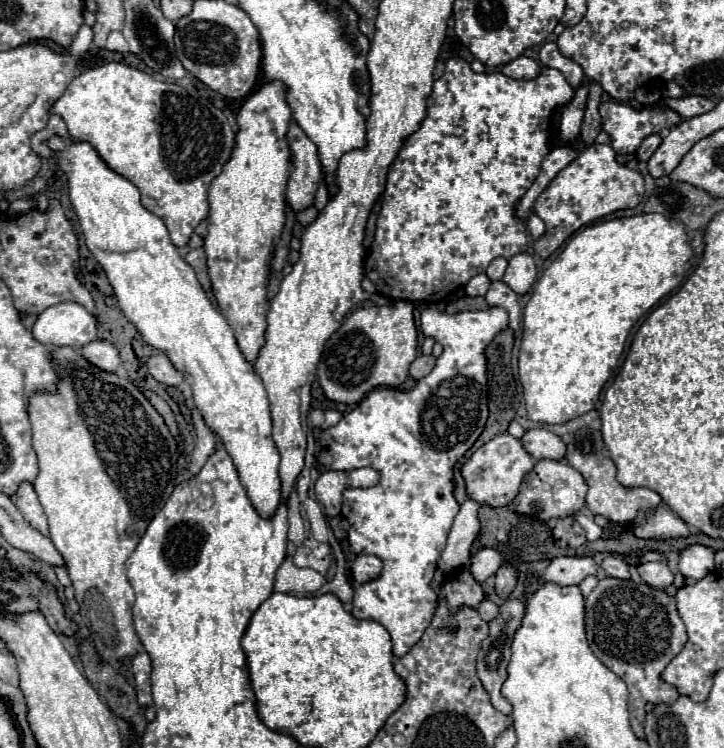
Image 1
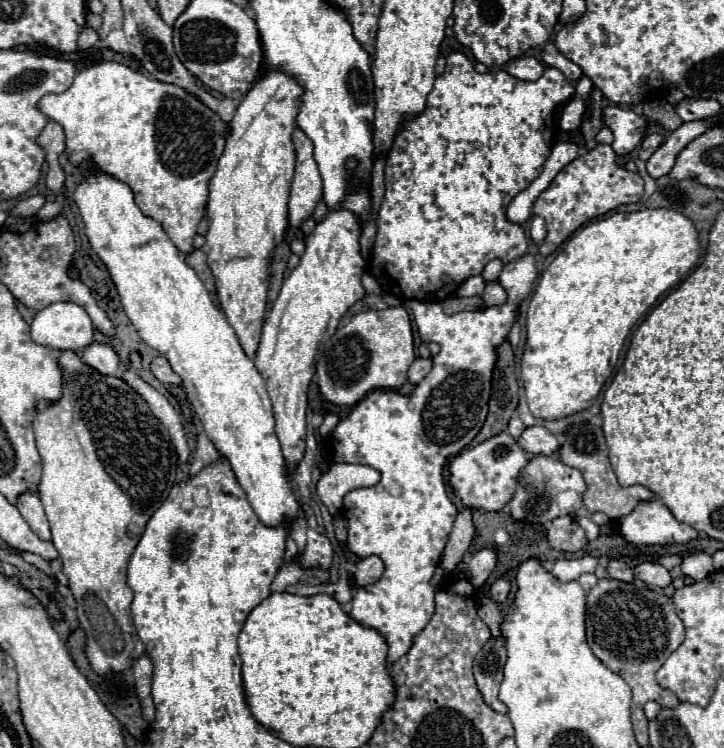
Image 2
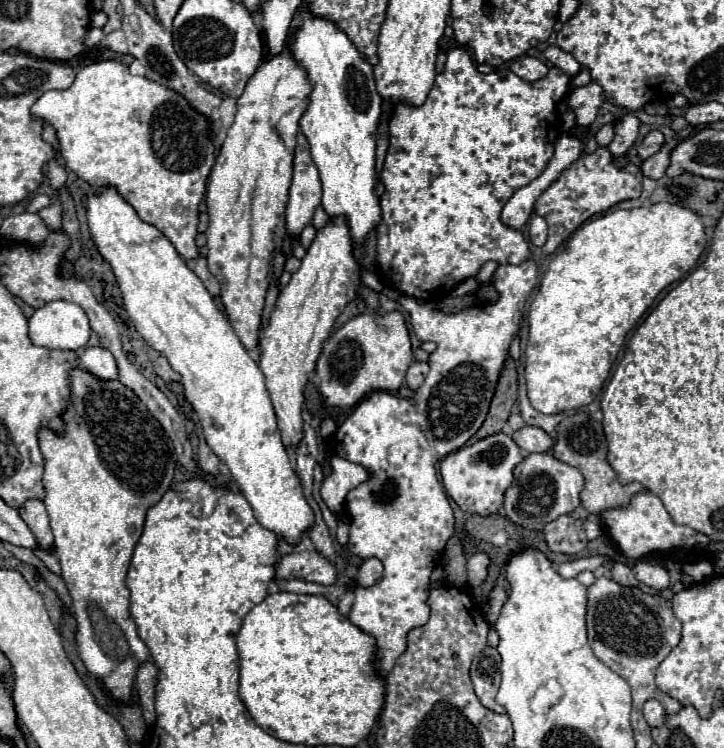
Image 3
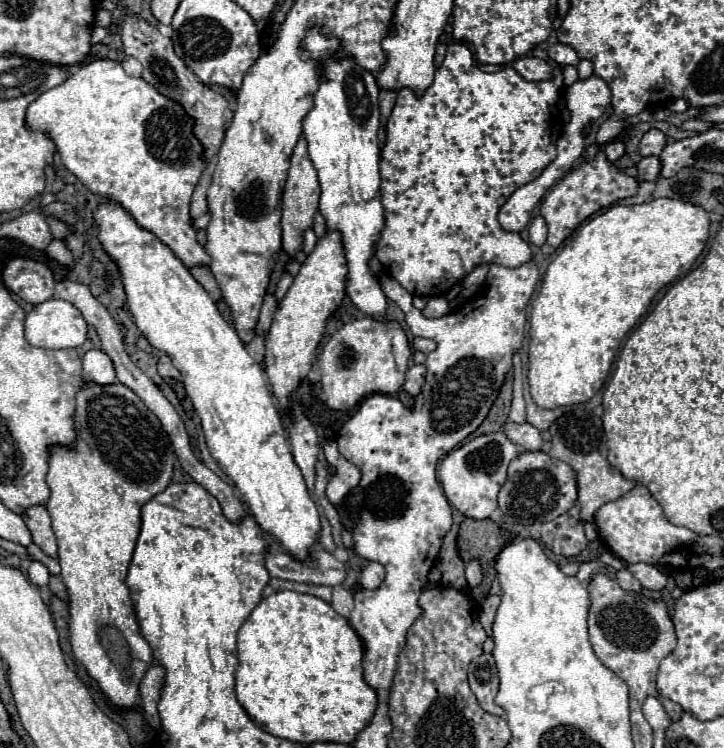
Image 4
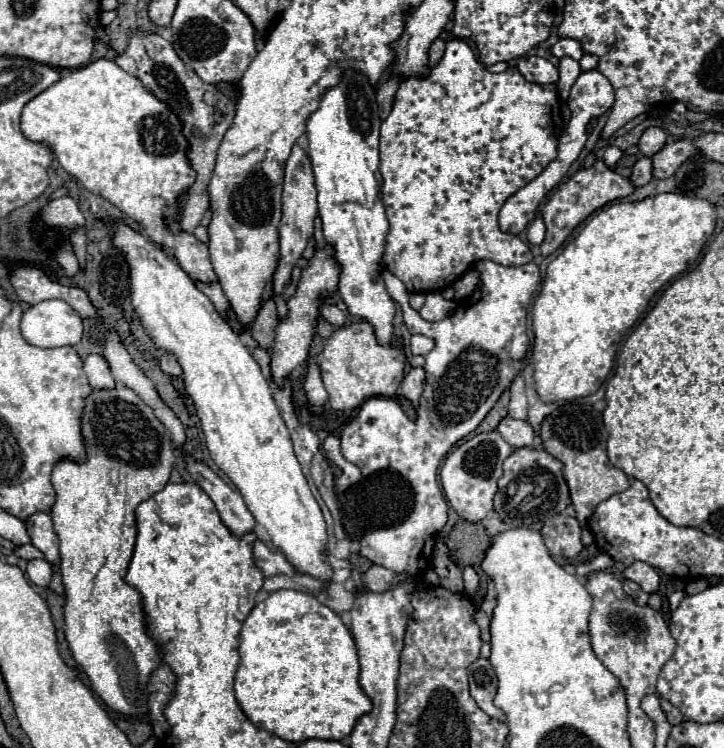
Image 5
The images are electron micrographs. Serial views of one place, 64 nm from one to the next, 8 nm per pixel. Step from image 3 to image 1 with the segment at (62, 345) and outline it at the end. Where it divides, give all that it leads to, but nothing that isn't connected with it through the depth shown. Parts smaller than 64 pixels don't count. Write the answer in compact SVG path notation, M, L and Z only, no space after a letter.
M62 302L46 308L38 316L32 334L42 344L82 348L82 344L96 338L96 328L96 316L84 306L76 302Z

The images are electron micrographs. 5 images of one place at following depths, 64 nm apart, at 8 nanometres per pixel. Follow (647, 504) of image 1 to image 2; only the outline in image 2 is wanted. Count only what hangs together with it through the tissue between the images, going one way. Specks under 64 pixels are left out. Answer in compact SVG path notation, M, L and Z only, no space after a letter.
M588 422L584 424L574 424L566 430L566 442L562 444L560 448L560 460L572 468L578 468L588 484L588 490L584 492L584 506L588 508L588 512L602 512L606 514L610 520L618 520L618 518L624 518L628 516L640 502L646 502L646 500L654 500L654 494L644 488L644 486L628 486L628 488L622 488L618 482L616 482L616 474L610 466L610 460L608 460L608 446L604 442L604 434L602 434L602 428L598 426L592 426Z

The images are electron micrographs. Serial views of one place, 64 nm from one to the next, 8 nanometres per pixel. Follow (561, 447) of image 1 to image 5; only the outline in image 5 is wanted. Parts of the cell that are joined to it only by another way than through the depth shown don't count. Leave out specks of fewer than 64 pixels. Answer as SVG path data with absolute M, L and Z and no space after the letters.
M504 418L498 428L496 428L504 440L514 446L514 448L526 448L526 446L532 446L534 444L534 438L536 438L536 432L534 428L528 424L528 422L522 422L522 420L514 420L514 418Z

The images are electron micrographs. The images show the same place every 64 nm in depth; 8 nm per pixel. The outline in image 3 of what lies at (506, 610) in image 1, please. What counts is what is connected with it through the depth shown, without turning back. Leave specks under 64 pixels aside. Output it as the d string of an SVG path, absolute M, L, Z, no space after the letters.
M486 646L482 650L482 654L478 654L472 660L470 676L472 676L474 690L476 690L476 696L480 698L480 702L488 710L504 714L506 712L504 706L496 704L496 700L494 700L494 696L500 688L500 652L496 648Z

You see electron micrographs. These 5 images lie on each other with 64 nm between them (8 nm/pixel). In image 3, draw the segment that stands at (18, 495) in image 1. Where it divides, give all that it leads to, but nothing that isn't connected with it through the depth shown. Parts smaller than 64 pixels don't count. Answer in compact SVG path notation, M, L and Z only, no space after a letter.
M26 500L24 506L20 508L20 516L28 524L28 528L34 532L38 544L42 548L50 550L52 544L54 544L54 538L52 538L48 514L46 514L46 508L44 508L42 500Z

